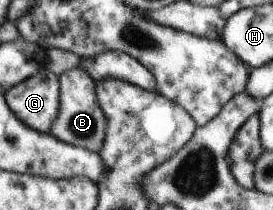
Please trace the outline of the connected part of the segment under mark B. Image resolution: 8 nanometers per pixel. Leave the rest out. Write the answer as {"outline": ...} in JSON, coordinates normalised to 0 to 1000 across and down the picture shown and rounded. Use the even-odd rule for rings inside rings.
{"outline":[[[289,314],[231,357],[212,357],[220,448],[216,529],[194,576],[183,638],[238,681],[359,729],[377,700],[388,638],[388,557],[348,452],[348,386]]]}

